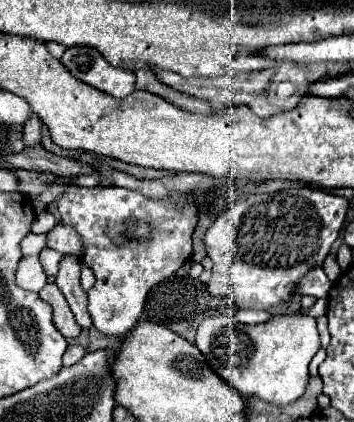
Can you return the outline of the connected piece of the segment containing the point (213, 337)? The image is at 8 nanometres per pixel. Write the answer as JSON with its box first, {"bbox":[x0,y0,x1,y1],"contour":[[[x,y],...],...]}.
{"bbox":[194,312,320,406],"contour":[[[302,312],[278,314],[252,326],[214,314],[200,322],[194,344],[206,356],[210,368],[234,384],[242,396],[258,396],[270,404],[286,406],[304,394],[308,364],[320,348],[320,336],[316,320]]]}

